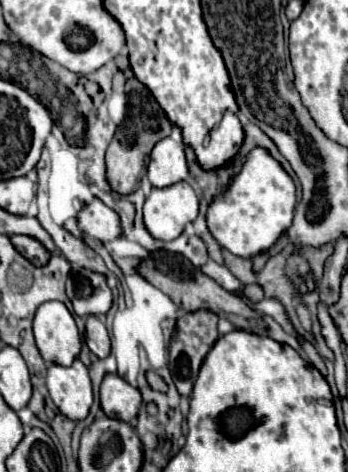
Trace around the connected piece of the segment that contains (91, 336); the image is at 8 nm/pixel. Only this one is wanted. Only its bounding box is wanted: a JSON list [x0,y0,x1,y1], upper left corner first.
[85,317,111,359]

